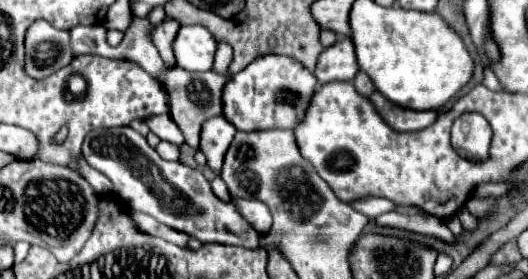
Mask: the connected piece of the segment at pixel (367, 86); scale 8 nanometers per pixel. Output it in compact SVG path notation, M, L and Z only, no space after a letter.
M362 71L356 73L356 77L352 79L352 85L354 85L364 97L368 97L368 95L372 95L372 93L376 91L374 85L372 85L372 81L370 81L370 77L368 77L366 73L362 73Z

